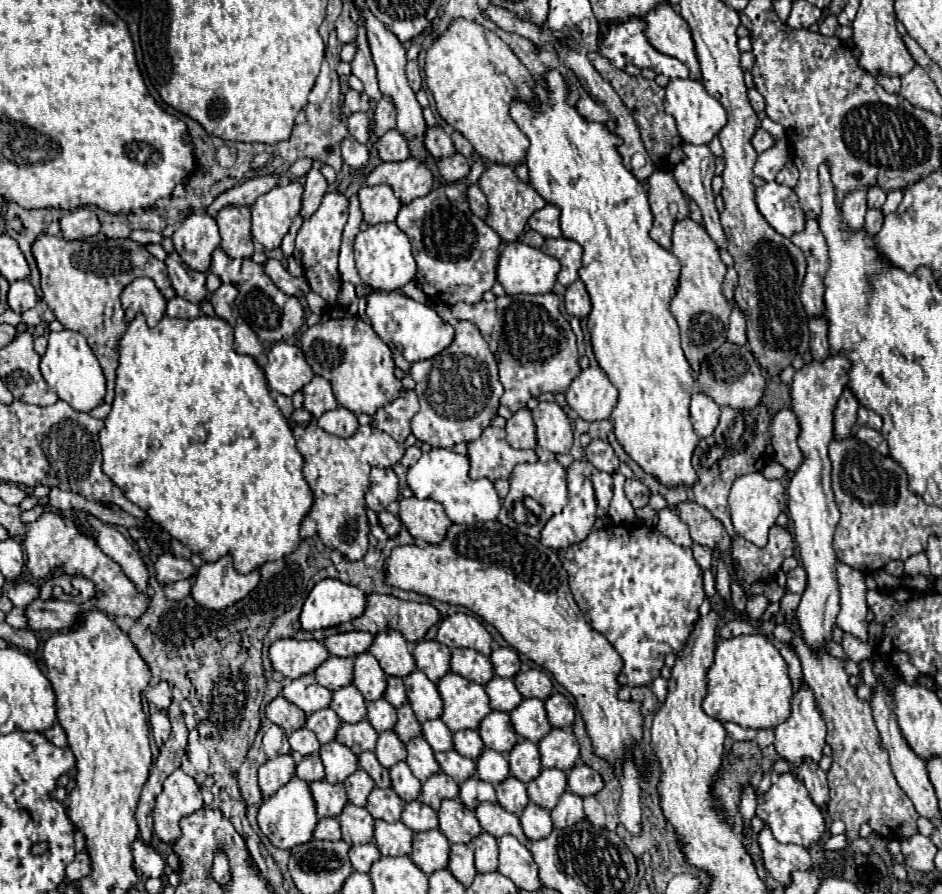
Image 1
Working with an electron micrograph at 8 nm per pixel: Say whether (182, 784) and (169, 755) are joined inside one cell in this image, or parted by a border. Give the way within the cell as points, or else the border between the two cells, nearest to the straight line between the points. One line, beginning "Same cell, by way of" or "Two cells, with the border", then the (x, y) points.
Two cells, with the border (154, 839), (152, 813), (156, 804), (156, 797), (162, 792), (164, 781), (176, 769), (181, 768)

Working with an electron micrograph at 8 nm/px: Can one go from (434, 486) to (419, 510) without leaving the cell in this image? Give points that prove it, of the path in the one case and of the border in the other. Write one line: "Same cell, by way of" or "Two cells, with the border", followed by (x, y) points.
Two cells, with the border (414, 496), (421, 500), (431, 499), (441, 503), (444, 506), (446, 515), (453, 524)

